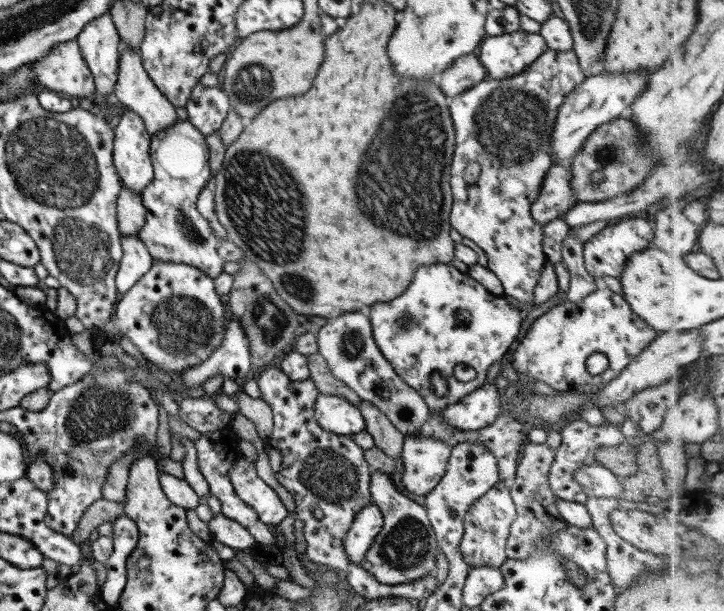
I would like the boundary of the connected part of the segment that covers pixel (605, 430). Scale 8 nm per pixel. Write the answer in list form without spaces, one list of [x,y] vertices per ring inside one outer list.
[[[575,417],[569,422],[561,425],[558,429],[561,437],[559,446],[554,451],[553,460],[548,470],[548,483],[553,495],[562,500],[585,504],[587,496],[573,478],[577,468],[582,464],[591,464],[594,460],[594,450],[598,446],[611,446],[627,443],[621,435],[620,426],[613,425],[609,421],[603,421],[599,426],[591,426],[583,419]]]

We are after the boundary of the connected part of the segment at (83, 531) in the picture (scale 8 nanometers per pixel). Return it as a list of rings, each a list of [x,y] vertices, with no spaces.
[[[99,498],[87,507],[85,513],[81,515],[77,529],[73,532],[73,536],[69,537],[69,540],[73,544],[81,544],[87,540],[88,535],[97,529],[100,524],[105,522],[113,522],[118,517],[123,515],[123,504],[119,502],[107,502]]]

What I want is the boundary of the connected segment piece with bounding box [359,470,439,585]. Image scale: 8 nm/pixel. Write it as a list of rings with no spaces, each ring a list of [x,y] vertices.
[[[372,470],[370,474],[369,492],[371,504],[381,514],[382,528],[369,545],[360,568],[377,582],[386,585],[408,583],[424,577],[427,573],[434,573],[435,556],[439,554],[439,548],[423,506],[403,496],[393,486],[389,476],[379,471]]]

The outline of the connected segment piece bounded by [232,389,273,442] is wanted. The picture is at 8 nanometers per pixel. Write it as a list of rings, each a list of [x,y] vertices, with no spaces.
[[[242,390],[233,394],[236,402],[236,412],[253,422],[259,439],[263,442],[271,436],[273,415],[270,406],[258,398],[247,396]]]

